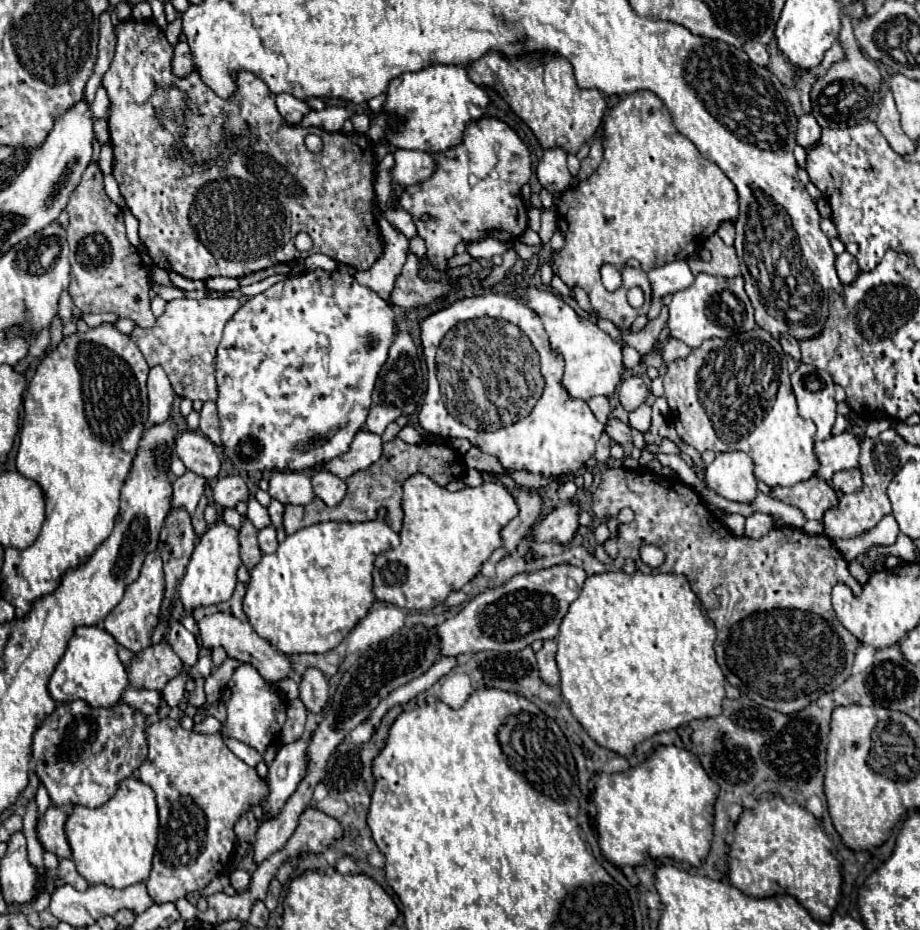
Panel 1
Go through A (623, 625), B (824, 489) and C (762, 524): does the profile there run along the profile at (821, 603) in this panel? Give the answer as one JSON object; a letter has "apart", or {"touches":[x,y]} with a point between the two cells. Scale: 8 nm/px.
{"A":{"touches":[705,613]},"B":{"touches":[810,534]},"C":{"touches":[760,537]}}

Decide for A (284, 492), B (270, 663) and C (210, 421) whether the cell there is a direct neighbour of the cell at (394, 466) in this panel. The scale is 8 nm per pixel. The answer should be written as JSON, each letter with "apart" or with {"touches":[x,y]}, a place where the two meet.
{"A":{"touches":[300,504]},"B":"apart","C":"apart"}

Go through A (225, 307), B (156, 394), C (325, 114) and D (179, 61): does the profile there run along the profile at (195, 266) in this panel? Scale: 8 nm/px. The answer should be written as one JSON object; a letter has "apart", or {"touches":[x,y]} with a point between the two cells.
{"A":"apart","B":"apart","C":{"touches":[320,128]},"D":{"touches":[171,67]}}

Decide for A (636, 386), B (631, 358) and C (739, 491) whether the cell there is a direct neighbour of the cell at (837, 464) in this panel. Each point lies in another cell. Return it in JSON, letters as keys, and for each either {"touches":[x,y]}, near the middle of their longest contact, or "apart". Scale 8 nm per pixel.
{"A":"apart","B":"apart","C":"apart"}

